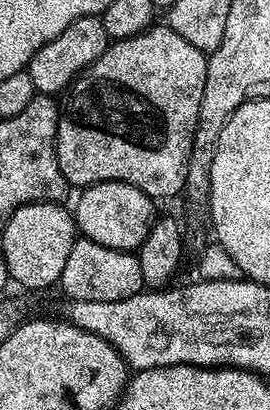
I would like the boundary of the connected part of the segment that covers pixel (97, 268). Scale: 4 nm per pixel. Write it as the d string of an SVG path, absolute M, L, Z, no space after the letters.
M75 237L72 252L64 263L64 272L60 283L68 297L75 303L84 300L128 300L128 296L143 293L142 273L137 253L116 248L104 248L91 238Z

